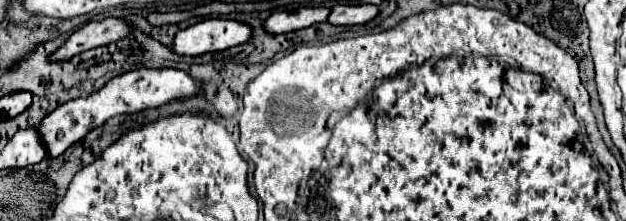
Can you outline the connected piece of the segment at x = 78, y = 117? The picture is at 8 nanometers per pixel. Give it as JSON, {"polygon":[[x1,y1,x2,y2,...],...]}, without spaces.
{"polygon":[[137,68,137,70,115,76,101,90,91,92,87,98,77,98,77,100,71,100,67,104,55,108,51,114,47,114,41,120,41,138,45,138,45,144,49,146,49,156,59,156,71,144,85,138,85,134,89,134,89,130,95,130,97,126,105,124,113,116,135,114,135,112,141,112,147,108,159,108,163,104,179,100,179,98,189,100,189,98,197,96,201,90,203,90,203,84,183,70]]}

